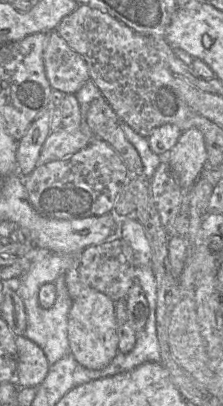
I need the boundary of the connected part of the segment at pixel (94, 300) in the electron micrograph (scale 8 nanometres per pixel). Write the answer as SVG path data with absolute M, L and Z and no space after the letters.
M84 289L72 302L68 317L68 339L71 354L79 364L91 370L106 367L119 352L115 302L95 289Z

